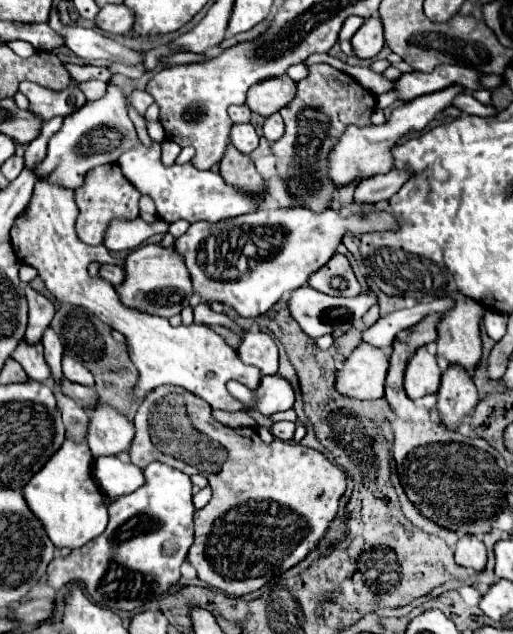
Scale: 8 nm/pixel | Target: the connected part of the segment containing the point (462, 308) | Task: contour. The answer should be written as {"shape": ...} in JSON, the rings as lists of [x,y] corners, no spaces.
{"shape":[[[460,292],[448,294],[452,298],[456,298],[456,306],[444,314],[442,322],[438,324],[438,356],[446,358],[448,364],[460,364],[464,366],[466,372],[472,372],[482,358],[482,340],[480,340],[480,318],[484,312],[484,306],[476,300],[470,300],[466,296],[462,296]]]}

